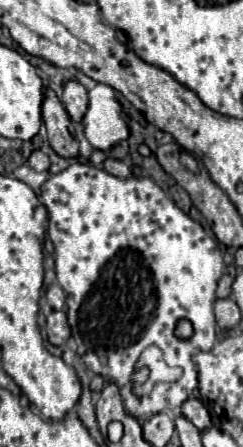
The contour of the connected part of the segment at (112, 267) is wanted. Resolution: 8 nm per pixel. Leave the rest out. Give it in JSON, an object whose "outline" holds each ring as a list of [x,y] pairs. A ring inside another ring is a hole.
{"outline":[[[73,162],[73,164],[69,164],[63,172],[51,174],[51,176],[43,182],[43,186],[41,186],[41,198],[43,198],[43,204],[45,204],[47,210],[49,210],[49,226],[47,226],[47,232],[49,232],[49,238],[51,238],[53,246],[55,246],[55,272],[57,272],[57,282],[59,282],[59,286],[61,286],[61,288],[65,290],[65,294],[67,294],[67,318],[69,318],[69,326],[71,326],[71,336],[73,336],[75,342],[77,342],[77,354],[79,354],[79,358],[83,360],[83,364],[85,364],[91,372],[103,376],[105,380],[109,378],[111,382],[115,382],[115,384],[119,386],[121,396],[123,396],[123,406],[125,406],[127,414],[131,414],[133,418],[141,420],[141,418],[147,418],[147,416],[157,414],[157,412],[161,412],[161,410],[175,410],[175,408],[179,408],[179,406],[195,392],[195,388],[197,388],[197,366],[195,366],[195,362],[193,362],[193,356],[195,356],[197,352],[207,352],[209,348],[213,348],[213,344],[215,344],[215,340],[217,340],[217,322],[215,322],[215,314],[213,314],[213,304],[215,304],[217,282],[219,282],[219,278],[221,278],[223,272],[225,272],[223,254],[221,254],[217,242],[203,230],[203,226],[201,226],[199,222],[191,220],[181,208],[177,208],[175,202],[163,192],[163,188],[157,186],[149,176],[135,176],[135,174],[133,174],[133,176],[121,180],[121,178],[117,178],[117,176],[111,176],[111,174],[105,172],[103,168],[93,166],[91,162]],[[181,318],[187,318],[187,320],[191,320],[191,324],[193,324],[193,330],[195,330],[195,332],[193,332],[193,336],[191,336],[189,340],[179,340],[179,338],[175,338],[175,334],[173,334],[173,328],[175,328],[177,320],[181,320]],[[153,344],[157,344],[157,346],[163,350],[165,360],[167,360],[169,366],[181,366],[181,368],[183,368],[183,376],[181,376],[177,382],[173,382],[173,384],[157,384],[155,390],[153,390],[149,396],[137,398],[137,396],[131,394],[133,380],[143,382],[143,380],[147,378],[147,370],[133,372],[133,366],[135,366],[139,354],[141,354],[147,346],[153,346]]]}

